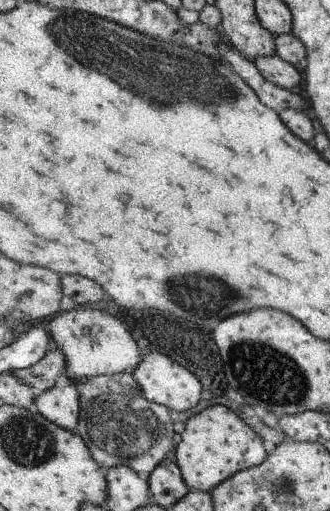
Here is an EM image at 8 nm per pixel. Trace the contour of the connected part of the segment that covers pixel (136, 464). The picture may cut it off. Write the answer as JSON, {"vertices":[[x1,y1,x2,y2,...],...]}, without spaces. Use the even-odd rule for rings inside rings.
{"vertices":[[132,373,98,375,74,383,80,391,79,435,85,439,93,458,107,471,114,466,130,466,148,476,174,448,174,430,168,407,145,398]]}

